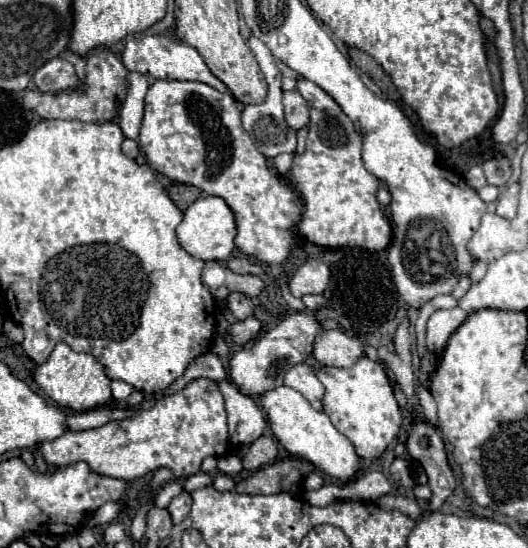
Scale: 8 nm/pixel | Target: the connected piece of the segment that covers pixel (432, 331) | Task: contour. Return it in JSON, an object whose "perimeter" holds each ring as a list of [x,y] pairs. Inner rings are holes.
{"perimeter":[[[460,307],[440,309],[430,315],[426,325],[426,347],[434,353],[442,353],[450,335],[466,321],[466,313]]]}

